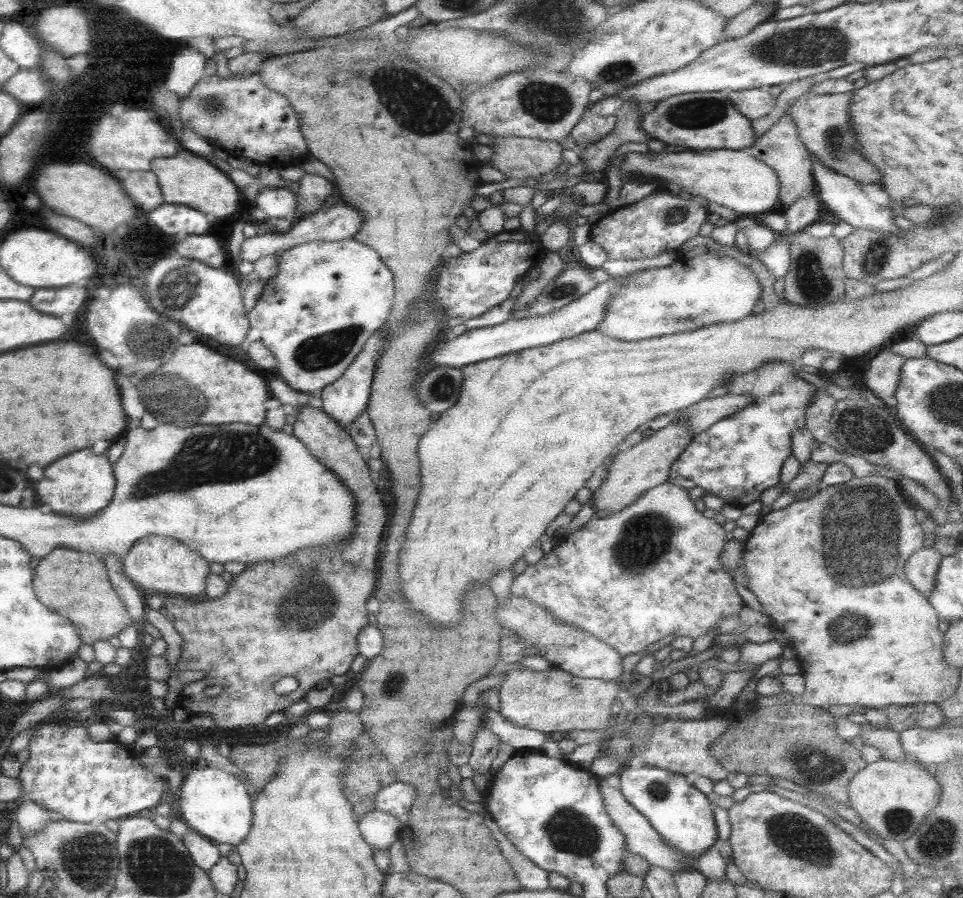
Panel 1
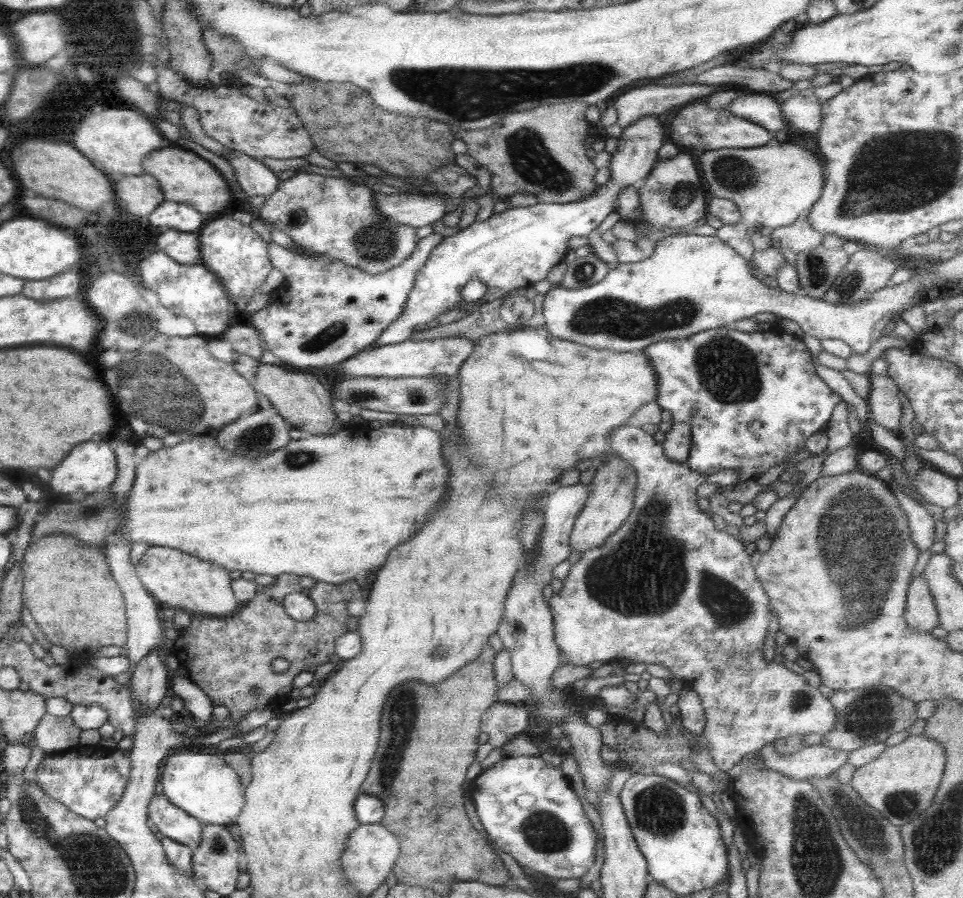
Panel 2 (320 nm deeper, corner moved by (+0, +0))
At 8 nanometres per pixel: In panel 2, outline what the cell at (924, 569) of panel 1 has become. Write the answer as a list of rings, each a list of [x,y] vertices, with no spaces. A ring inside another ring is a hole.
[[[920,574],[916,578],[911,578],[909,582],[904,604],[904,621],[910,630],[929,633],[932,628],[937,626],[937,613],[932,596],[929,595],[929,589],[925,585],[925,579],[921,579],[921,576],[923,575]]]

